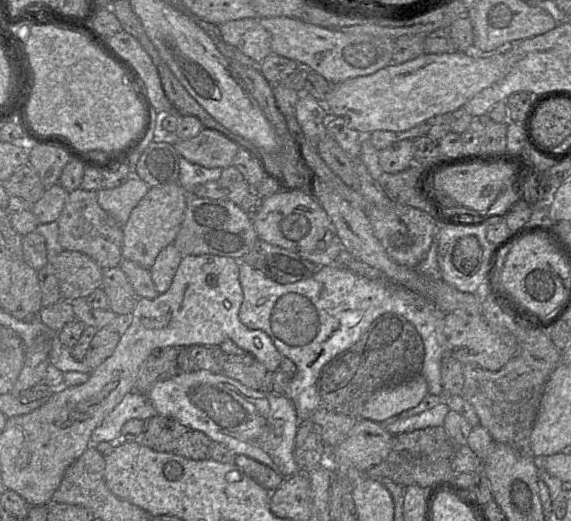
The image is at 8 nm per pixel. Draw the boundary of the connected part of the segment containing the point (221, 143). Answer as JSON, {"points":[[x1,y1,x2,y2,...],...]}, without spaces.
{"points":[[204,128,196,137,174,140,179,156,204,168,226,168,233,165,240,146,217,130]]}

